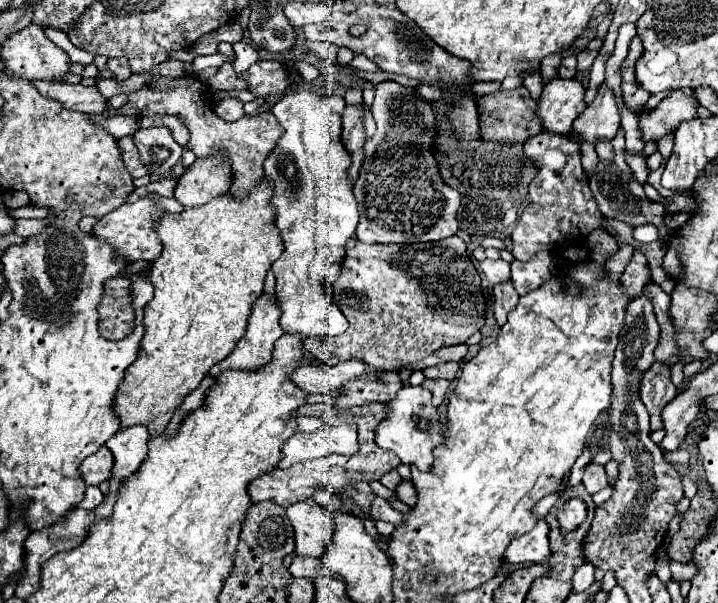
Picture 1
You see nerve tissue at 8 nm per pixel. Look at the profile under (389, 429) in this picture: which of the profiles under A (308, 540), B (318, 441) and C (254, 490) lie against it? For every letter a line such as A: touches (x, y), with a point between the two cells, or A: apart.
A: apart
B: apart
C: touches (375, 438)

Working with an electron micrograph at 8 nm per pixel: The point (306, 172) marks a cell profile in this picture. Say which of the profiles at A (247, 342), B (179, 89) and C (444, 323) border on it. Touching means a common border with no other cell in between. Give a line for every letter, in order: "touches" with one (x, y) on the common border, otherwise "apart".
A: touches (275, 302)
B: touches (277, 140)
C: touches (341, 313)

